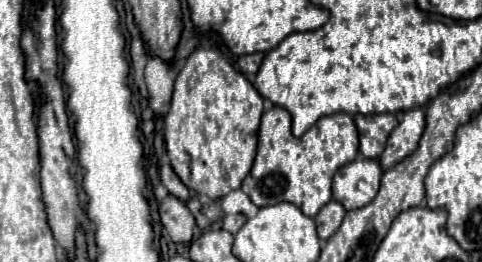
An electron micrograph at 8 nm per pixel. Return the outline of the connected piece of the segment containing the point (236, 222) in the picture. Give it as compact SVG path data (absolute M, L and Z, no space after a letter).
M225 215L225 219L223 219L223 229L225 231L229 231L229 233L237 233L241 227L243 227L243 223L247 221L247 217L245 215Z

